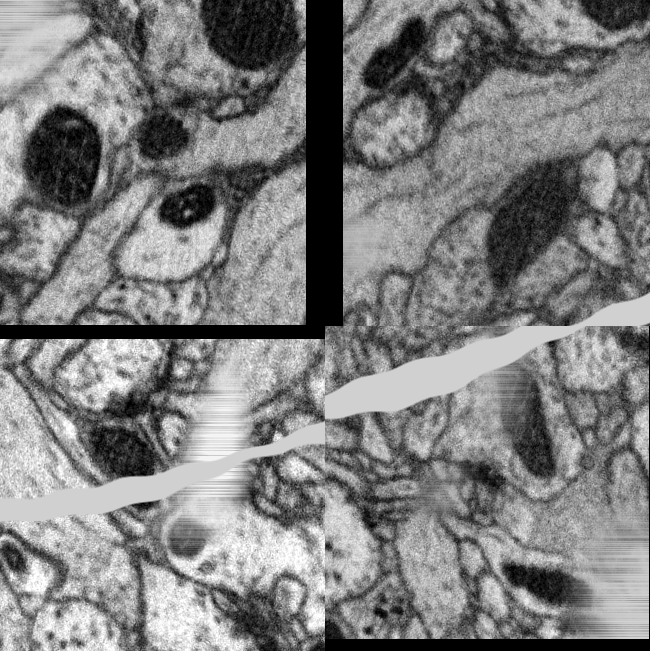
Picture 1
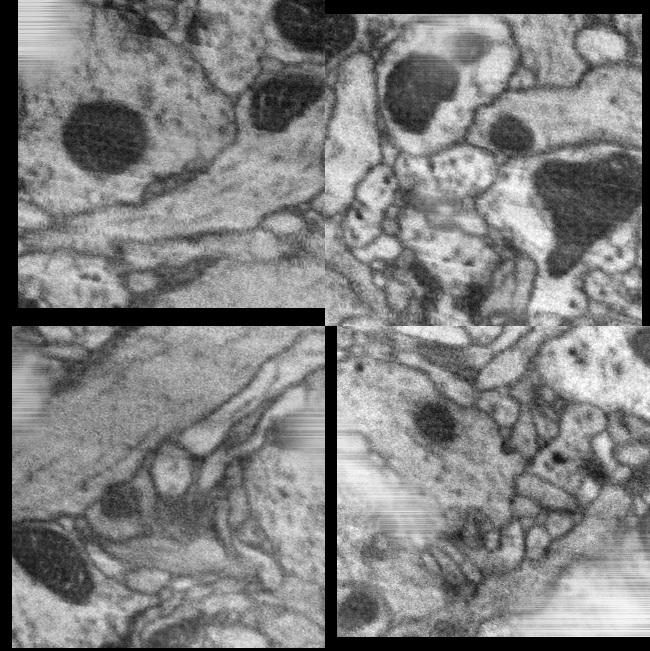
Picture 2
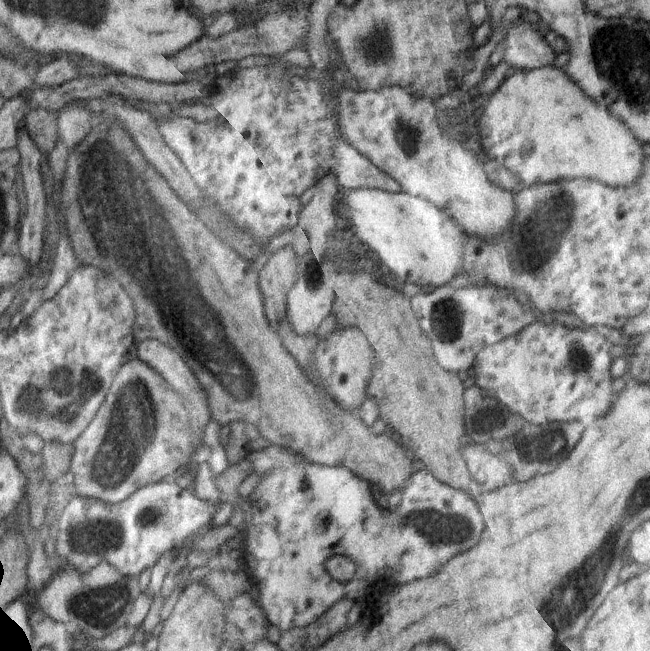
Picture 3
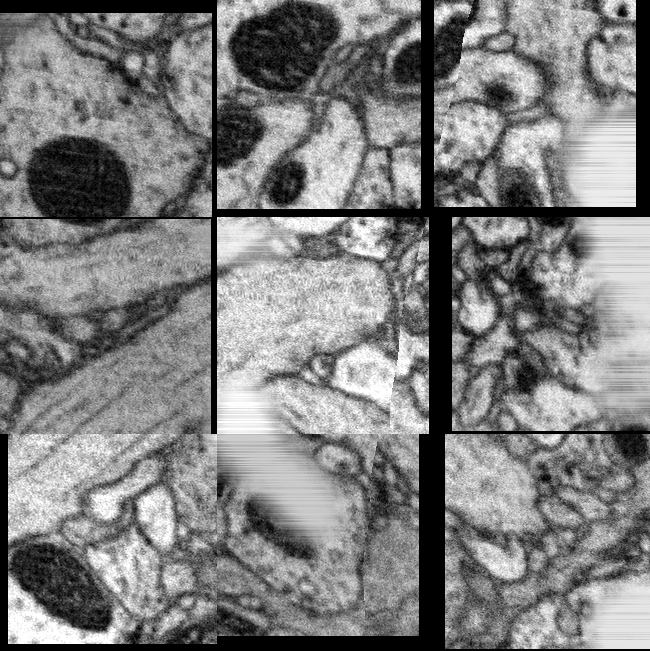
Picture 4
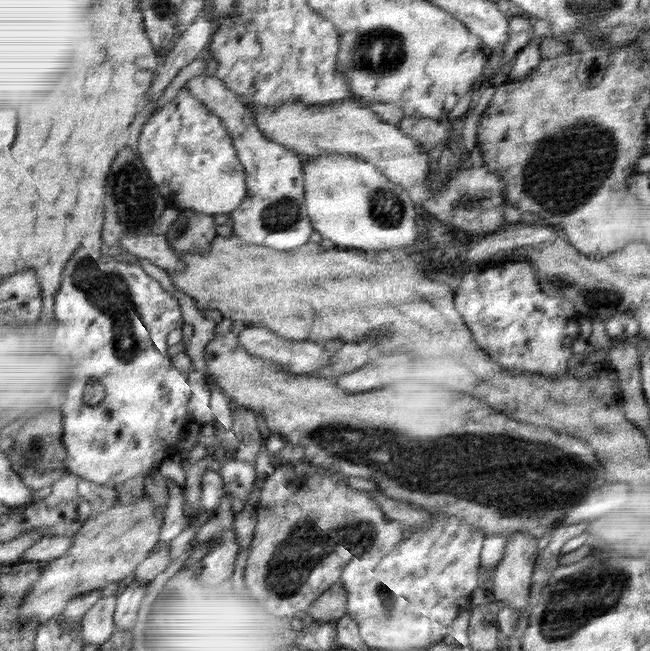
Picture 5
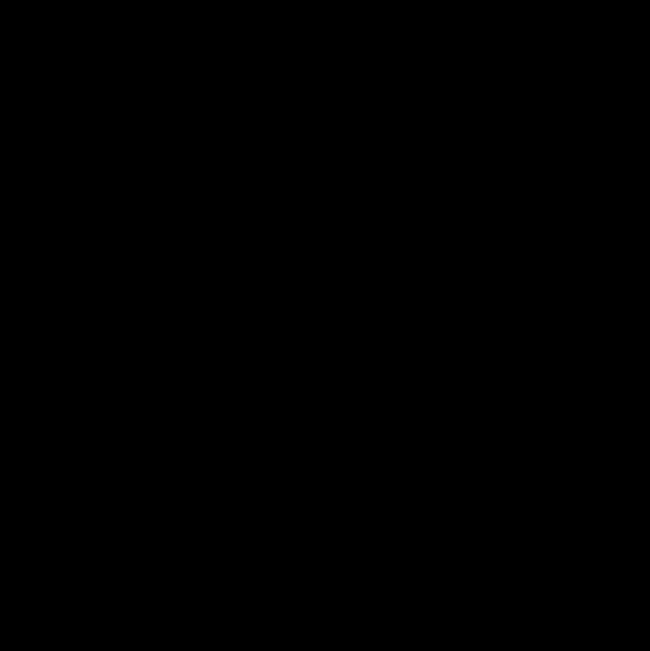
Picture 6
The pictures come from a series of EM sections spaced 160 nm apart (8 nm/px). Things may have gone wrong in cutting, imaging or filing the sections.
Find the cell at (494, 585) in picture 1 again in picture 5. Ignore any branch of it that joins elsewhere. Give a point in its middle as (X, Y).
(127, 605)

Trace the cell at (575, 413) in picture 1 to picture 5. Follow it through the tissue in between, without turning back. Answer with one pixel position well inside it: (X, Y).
(329, 608)

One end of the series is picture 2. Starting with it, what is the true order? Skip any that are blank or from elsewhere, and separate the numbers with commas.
2, 4, 1, 5, 3

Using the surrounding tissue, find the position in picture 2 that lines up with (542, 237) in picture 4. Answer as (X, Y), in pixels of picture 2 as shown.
(512, 272)

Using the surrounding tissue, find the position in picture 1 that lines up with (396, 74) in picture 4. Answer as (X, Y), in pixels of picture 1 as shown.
(30, 283)

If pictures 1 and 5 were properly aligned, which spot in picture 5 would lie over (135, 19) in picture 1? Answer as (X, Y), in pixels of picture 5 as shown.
(516, 65)

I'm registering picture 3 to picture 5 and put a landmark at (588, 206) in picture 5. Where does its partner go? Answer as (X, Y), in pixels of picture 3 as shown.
(334, 28)

